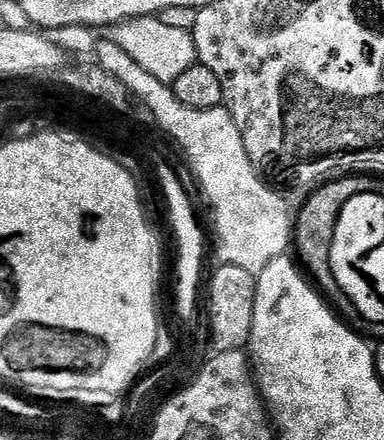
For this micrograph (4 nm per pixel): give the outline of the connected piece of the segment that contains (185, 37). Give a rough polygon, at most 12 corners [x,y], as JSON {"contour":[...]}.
{"contour":[[159,16],[54,28],[65,52],[98,38],[118,44],[169,84],[198,62],[192,32]]}

